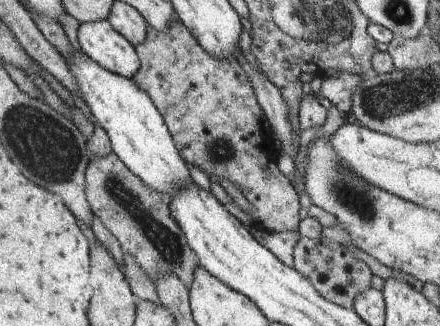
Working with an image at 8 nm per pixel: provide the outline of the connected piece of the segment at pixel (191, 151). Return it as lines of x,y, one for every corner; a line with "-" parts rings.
178,19
171,20
165,30
155,30
147,24
145,42
137,44
134,49
139,57
140,66
132,80
147,92
151,102
163,116
183,160
205,172
211,182
231,180
251,202
254,209
251,217
254,224
261,229
277,233
297,231
301,210
297,191
279,170
275,160
267,158
263,148
265,138
261,128
262,108
239,60
235,56
217,58
215,54
209,54

